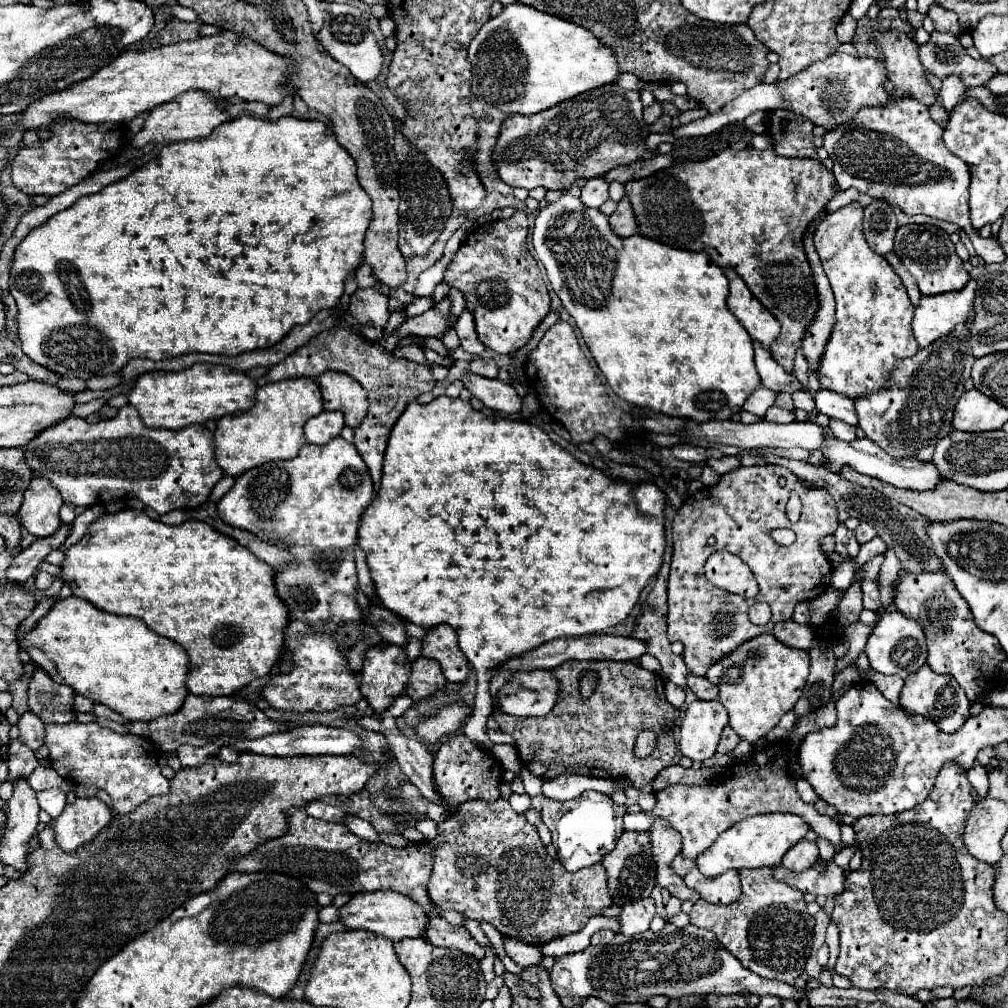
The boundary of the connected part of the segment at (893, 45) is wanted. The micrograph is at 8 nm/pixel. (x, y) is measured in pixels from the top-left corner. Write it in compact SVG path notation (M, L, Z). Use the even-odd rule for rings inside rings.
M875 31L871 33L881 47L887 65L887 77L895 85L891 103L913 97L923 105L935 105L935 89L929 85L921 61L917 59L917 43L901 31Z

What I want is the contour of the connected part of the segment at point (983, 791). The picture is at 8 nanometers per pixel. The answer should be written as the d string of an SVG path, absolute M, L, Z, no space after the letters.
M975 763L975 765L967 771L967 777L969 777L971 785L979 791L979 797L985 797L985 795L987 795L987 789L989 789L989 783L987 783L987 769L981 767L979 763Z

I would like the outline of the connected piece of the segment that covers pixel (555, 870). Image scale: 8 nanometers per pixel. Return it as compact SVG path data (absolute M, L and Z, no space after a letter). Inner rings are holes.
M497 799L497 803L463 803L446 820L449 821L438 824L439 835L431 841L433 873L427 887L431 901L441 909L453 909L475 921L489 921L503 937L519 939L529 945L543 945L551 939L581 931L593 915L599 915L611 905L607 893L607 875L605 869L601 869L601 863L585 867L577 873L565 871L559 861L553 861L547 855L537 829L529 825L525 815L515 813L507 799Z

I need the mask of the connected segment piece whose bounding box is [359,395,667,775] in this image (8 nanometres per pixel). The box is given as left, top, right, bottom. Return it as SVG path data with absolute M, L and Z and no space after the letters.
M441 395L427 405L419 405L419 403L407 405L403 415L395 423L389 435L389 443L387 443L381 491L377 499L363 513L361 527L359 527L359 545L367 553L367 565L369 565L375 589L377 589L377 597L389 611L425 629L435 627L439 623L447 623L455 629L461 651L465 653L465 657L477 671L477 697L473 705L473 717L469 717L469 721L465 723L463 733L469 735L469 739L475 739L477 745L491 749L491 753L501 761L505 769L519 775L523 765L513 745L493 745L485 733L487 729L485 721L493 713L493 699L489 697L487 671L495 669L499 663L503 663L509 657L517 657L517 655L527 653L529 649L535 649L541 643L547 643L559 637L599 635L607 627L619 625L635 607L643 587L653 577L657 577L661 569L663 553L667 545L665 507L667 507L667 497L655 483L639 483L623 491L621 479L613 479L605 475L601 469L577 461L569 451L553 443L541 427L523 419L509 419L509 417L495 417L495 415L487 417L481 411L475 411L469 405L469 401L451 399L447 395Z

